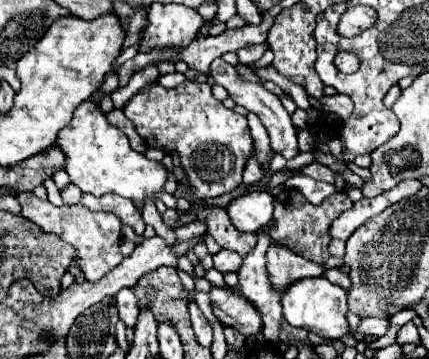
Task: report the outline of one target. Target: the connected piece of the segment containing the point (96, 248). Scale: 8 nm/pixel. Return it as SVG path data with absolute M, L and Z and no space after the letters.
M18 193L16 197L22 205L22 217L34 221L46 233L60 235L66 243L76 247L76 251L78 251L76 257L80 259L80 269L82 269L86 281L90 281L90 283L98 281L100 277L104 277L112 267L116 267L122 261L120 249L118 249L122 223L116 215L104 213L104 211L90 211L82 203L56 207L48 201L38 199L34 193Z

